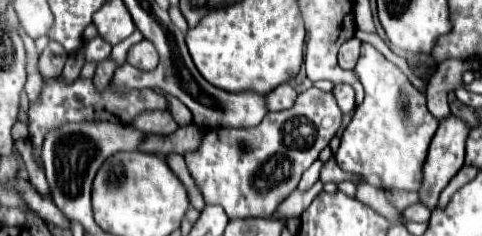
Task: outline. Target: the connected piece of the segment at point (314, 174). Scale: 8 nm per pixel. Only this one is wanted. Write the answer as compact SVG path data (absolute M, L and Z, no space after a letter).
M317 159L310 167L303 173L301 181L299 181L299 189L309 189L311 185L319 180L320 171L323 166L323 162Z

